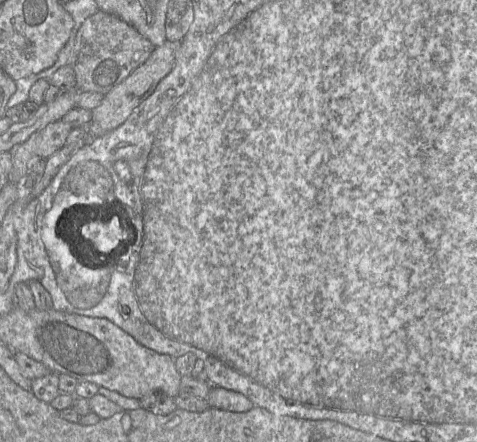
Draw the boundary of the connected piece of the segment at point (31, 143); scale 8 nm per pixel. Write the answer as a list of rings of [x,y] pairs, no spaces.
[[[62,120],[53,122],[33,133],[25,142],[10,150],[12,169],[8,181],[19,184],[29,172],[29,161],[33,157],[48,159],[66,143],[73,128]]]

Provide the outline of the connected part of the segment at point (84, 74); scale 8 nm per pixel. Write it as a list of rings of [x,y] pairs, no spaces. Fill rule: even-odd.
[[[98,10],[79,28],[75,45],[68,59],[76,76],[76,88],[82,92],[97,92],[106,96],[143,64],[156,47],[133,26],[119,17]]]

